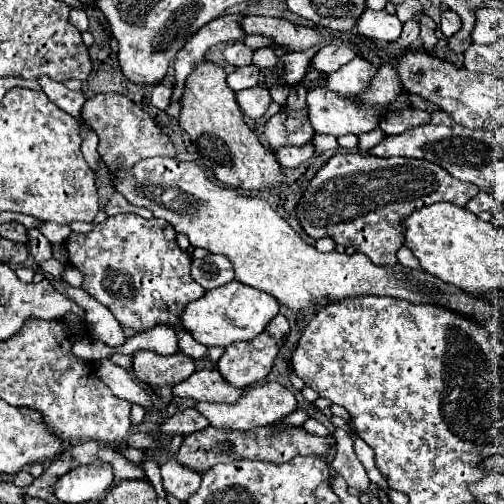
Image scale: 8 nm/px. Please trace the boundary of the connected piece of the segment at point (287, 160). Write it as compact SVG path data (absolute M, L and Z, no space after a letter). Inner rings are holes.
M307 144L307 146L301 146L301 148L281 148L277 152L277 160L283 168L295 168L303 162L307 162L309 158L313 156L313 144Z

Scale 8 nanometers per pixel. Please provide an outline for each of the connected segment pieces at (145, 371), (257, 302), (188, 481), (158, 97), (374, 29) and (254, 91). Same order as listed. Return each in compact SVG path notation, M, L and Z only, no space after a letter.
M137 350L133 354L133 376L153 388L177 386L195 372L195 358L175 352L161 356L153 350Z
M237 280L209 290L203 294L203 298L189 302L183 310L183 326L191 332L191 336L205 344L205 346L229 346L239 340L253 340L257 338L265 326L279 314L279 302L273 298L273 294L265 294L263 290L257 290L253 286L245 286Z
M169 460L161 466L161 478L165 490L177 496L181 502L189 500L201 486L201 474L195 470L185 470L185 466L181 466L177 460Z
M157 84L157 86L153 88L151 102L153 102L153 106L157 106L159 110L165 110L165 108L171 104L171 96L173 96L173 90L171 90L171 86Z
M367 8L363 16L357 20L357 32L365 38L379 42L395 42L401 38L403 24L395 14L387 14L385 10Z
M253 86L253 88L237 92L237 104L245 116L249 116L251 120L259 120L265 116L265 112L269 108L271 96L269 96L267 88Z

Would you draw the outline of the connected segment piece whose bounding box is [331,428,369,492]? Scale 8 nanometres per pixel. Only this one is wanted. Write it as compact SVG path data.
M335 428L333 438L337 440L337 452L335 452L335 458L333 458L331 466L335 468L335 472L339 476L345 478L347 486L353 486L353 488L359 488L359 490L367 492L369 478L367 478L367 472L365 472L363 464L359 462L357 454L355 454L353 440L351 440L349 432L343 430L343 428Z

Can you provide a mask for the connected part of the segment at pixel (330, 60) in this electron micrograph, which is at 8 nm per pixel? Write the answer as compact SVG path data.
M325 46L313 56L307 70L317 70L327 76L327 74L335 72L337 68L341 68L343 64L347 64L349 60L353 60L355 56L357 54L349 46Z

